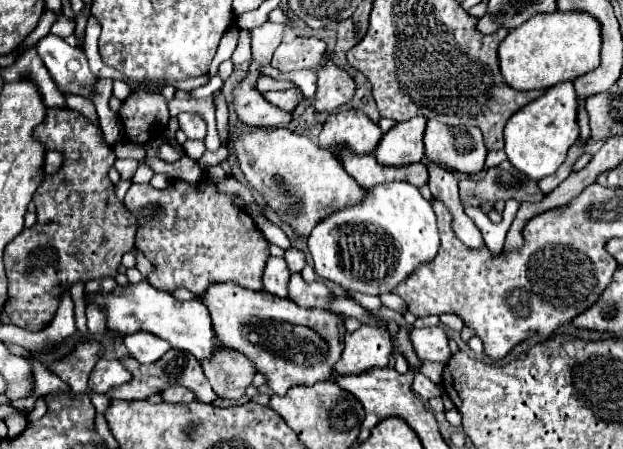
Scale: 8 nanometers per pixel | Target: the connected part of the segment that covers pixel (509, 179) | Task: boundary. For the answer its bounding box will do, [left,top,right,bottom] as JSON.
[460,161,530,205]

